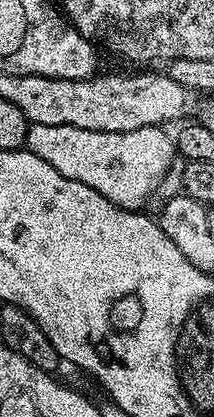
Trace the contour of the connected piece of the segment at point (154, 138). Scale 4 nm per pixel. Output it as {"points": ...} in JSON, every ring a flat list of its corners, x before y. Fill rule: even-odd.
{"points":[[30,125,26,130,25,148,40,155,44,163,52,163,60,175,68,175,68,179,76,179,76,183,84,183,84,187,92,187,92,191,100,191,104,199,116,203,125,209,135,211,143,208,146,200,153,198,158,185,170,171,170,166,176,160,176,141,166,134,165,128,153,125,140,127,136,131,84,131,80,127,67,125]]}

